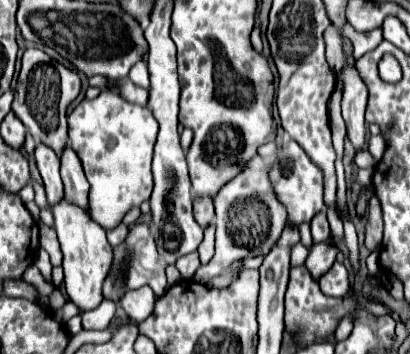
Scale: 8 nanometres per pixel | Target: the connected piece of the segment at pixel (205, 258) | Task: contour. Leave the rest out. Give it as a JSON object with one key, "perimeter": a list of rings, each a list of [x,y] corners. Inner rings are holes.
{"perimeter":[[[208,226],[204,230],[204,240],[202,244],[198,246],[198,254],[200,254],[200,262],[202,264],[208,264],[212,260],[212,256],[215,253],[215,228],[214,226]]]}

